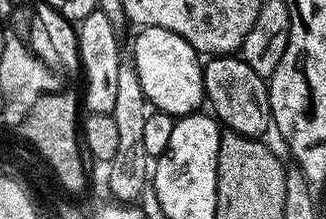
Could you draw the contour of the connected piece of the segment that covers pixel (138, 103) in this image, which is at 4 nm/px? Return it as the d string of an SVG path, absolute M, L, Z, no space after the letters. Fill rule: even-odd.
M122 57L119 64L119 84L115 88L115 108L111 115L119 128L119 148L113 160L108 163L109 184L113 188L112 197L124 203L137 200L147 190L147 155L143 148L143 124L151 113L147 96L143 92L143 84L139 84L139 72L135 72L132 57Z

